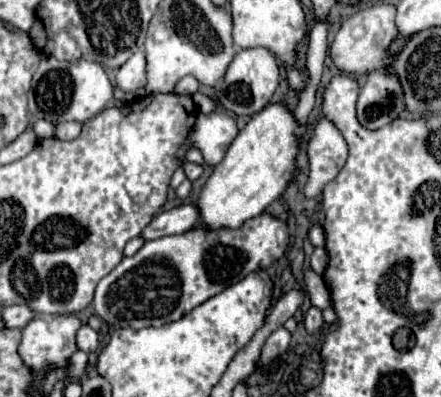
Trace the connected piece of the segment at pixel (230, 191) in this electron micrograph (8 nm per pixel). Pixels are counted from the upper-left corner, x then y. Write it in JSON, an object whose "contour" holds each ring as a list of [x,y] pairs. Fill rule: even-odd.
{"contour":[[[284,103],[268,105],[260,113],[256,113],[232,141],[226,157],[214,167],[212,175],[206,179],[196,199],[196,227],[202,227],[206,231],[238,229],[244,221],[260,215],[272,201],[276,201],[286,191],[300,149],[296,141],[304,133],[306,127],[300,127],[294,121],[294,113],[290,113]]]}

